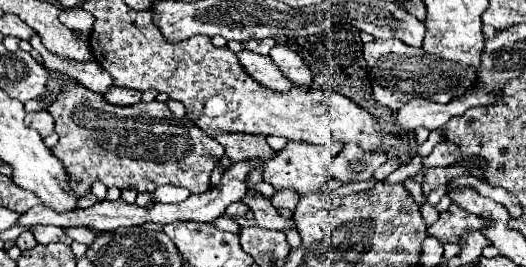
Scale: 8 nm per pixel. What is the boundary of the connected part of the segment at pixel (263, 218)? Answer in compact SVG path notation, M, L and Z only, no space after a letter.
M257 196L257 198L243 198L243 202L249 206L249 210L255 214L253 220L245 220L243 217L233 217L224 214L225 217L229 217L236 221L239 226L259 226L259 228L269 228L269 230L297 230L295 224L293 224L293 218L285 218L281 216L269 198L263 198L263 196Z

